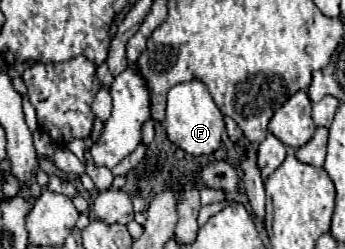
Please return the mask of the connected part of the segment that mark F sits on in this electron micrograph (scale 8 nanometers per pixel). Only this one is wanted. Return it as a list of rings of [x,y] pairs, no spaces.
[[[190,80],[190,82],[176,84],[168,92],[164,126],[170,142],[174,142],[178,148],[182,148],[192,156],[202,156],[202,154],[212,154],[220,148],[222,134],[224,134],[224,116],[214,104],[208,88],[200,80]]]

